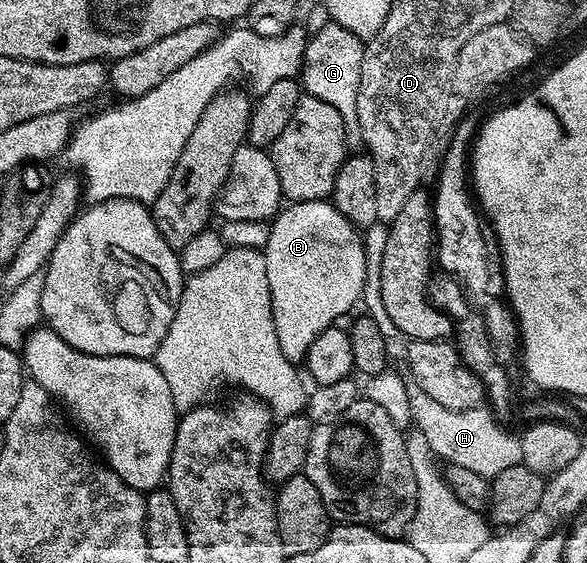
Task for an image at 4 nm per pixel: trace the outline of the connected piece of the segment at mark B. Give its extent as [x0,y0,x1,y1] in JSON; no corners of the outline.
[264,201,366,364]

